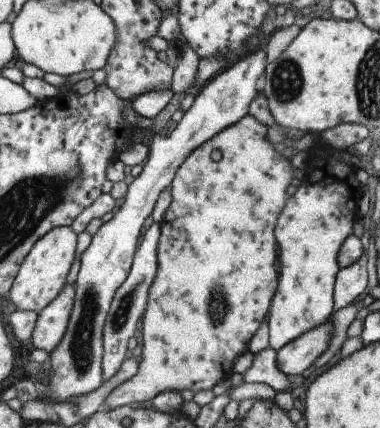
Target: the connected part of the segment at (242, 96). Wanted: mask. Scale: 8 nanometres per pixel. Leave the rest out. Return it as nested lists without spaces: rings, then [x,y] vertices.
[[[263,50],[251,52],[251,54],[239,57],[232,64],[228,64],[215,76],[209,79],[204,85],[197,89],[194,93],[194,100],[187,111],[184,112],[182,118],[173,128],[168,136],[158,136],[154,134],[148,146],[147,158],[144,160],[141,172],[128,184],[123,203],[119,210],[112,215],[112,218],[103,223],[98,230],[92,235],[91,242],[84,252],[79,256],[79,270],[75,282],[72,284],[74,287],[74,299],[70,316],[68,318],[65,332],[62,338],[54,346],[53,350],[49,352],[48,370],[44,375],[47,381],[44,395],[40,398],[43,404],[48,405],[51,400],[55,402],[63,402],[67,398],[79,398],[83,394],[89,394],[93,390],[97,390],[101,384],[101,354],[102,354],[102,328],[104,320],[108,314],[108,308],[115,294],[115,290],[123,284],[129,269],[131,267],[132,258],[135,254],[138,242],[142,234],[143,222],[145,218],[153,212],[159,194],[163,192],[163,188],[170,186],[172,178],[178,166],[181,166],[184,158],[191,154],[203,142],[221,132],[224,128],[235,124],[247,115],[247,106],[251,104],[251,100],[258,94],[255,84],[257,78],[263,74],[266,66],[266,56]]]

